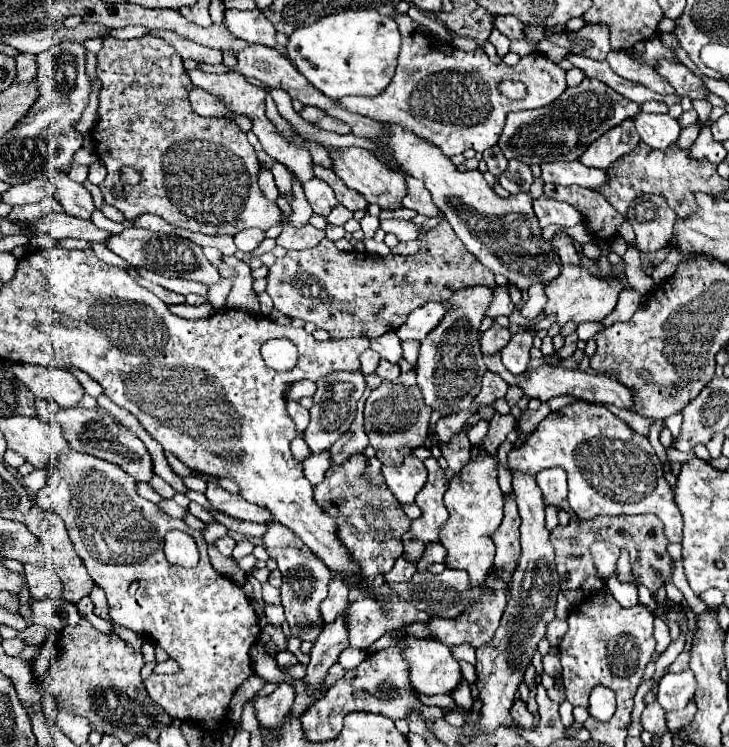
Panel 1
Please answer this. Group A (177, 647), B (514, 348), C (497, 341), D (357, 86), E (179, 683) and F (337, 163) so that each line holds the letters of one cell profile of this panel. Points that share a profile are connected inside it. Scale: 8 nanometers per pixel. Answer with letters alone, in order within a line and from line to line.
A E
B
C
D
F

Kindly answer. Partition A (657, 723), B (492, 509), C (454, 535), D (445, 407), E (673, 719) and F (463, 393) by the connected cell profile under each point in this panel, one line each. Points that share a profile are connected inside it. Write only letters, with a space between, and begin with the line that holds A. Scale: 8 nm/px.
A
B C
D F
E

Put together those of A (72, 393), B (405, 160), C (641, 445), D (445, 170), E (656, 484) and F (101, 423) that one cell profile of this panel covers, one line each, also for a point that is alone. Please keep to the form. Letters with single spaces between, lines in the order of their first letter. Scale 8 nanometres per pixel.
A
B D
C E
F

